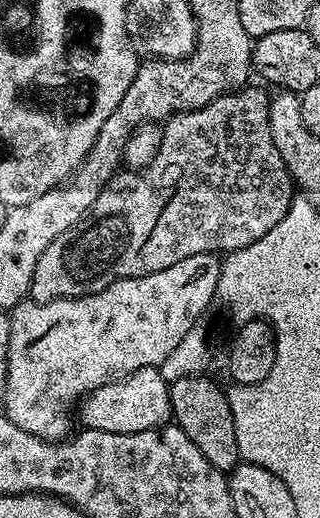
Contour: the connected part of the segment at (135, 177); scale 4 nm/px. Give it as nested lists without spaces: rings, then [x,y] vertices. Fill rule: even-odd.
[[[246,86],[236,92],[217,96],[207,106],[193,108],[190,112],[178,112],[168,117],[161,134],[161,145],[157,148],[157,155],[140,170],[121,170],[110,178],[108,184],[102,188],[99,198],[95,198],[93,207],[86,214],[81,223],[71,230],[59,234],[39,254],[39,262],[35,266],[33,281],[29,287],[29,296],[39,304],[46,304],[52,300],[71,300],[75,296],[91,296],[95,292],[102,292],[117,280],[146,276],[159,270],[167,270],[175,266],[175,262],[183,262],[183,258],[191,258],[191,254],[228,254],[239,250],[243,246],[251,246],[251,242],[259,242],[267,230],[271,230],[287,214],[295,195],[295,185],[290,176],[279,150],[275,150],[275,142],[269,133],[269,100],[259,89]]]

